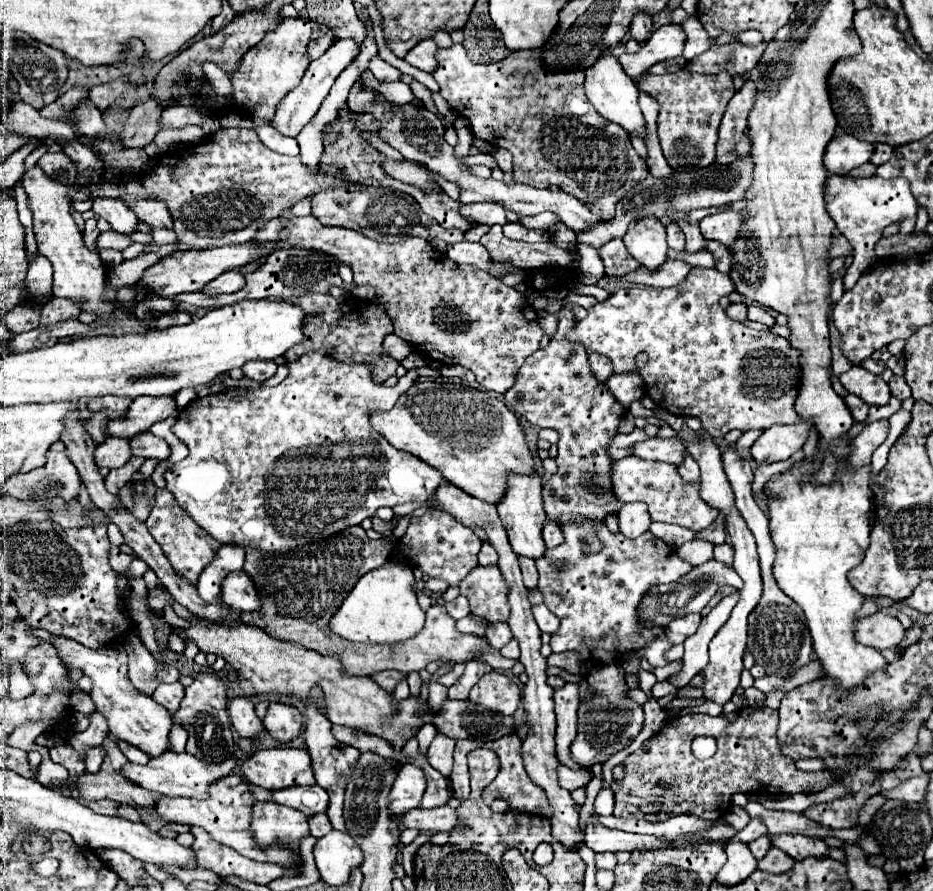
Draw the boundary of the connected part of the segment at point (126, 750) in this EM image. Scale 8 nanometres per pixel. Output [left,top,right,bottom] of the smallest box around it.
[119,742,149,764]

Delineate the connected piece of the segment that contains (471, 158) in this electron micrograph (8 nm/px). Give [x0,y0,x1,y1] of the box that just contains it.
[464,152,497,170]

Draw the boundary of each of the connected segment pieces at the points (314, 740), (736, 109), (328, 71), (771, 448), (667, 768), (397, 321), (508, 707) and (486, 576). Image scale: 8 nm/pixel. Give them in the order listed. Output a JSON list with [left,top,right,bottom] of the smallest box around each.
[[303,688,359,830],[717,80,757,164],[271,38,361,138],[751,420,815,462],[611,706,839,822],[279,210,543,394],[469,674,521,714],[459,566,507,622]]

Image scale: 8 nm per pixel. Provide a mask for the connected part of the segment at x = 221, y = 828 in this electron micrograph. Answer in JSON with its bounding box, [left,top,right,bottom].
[155,774,291,864]

